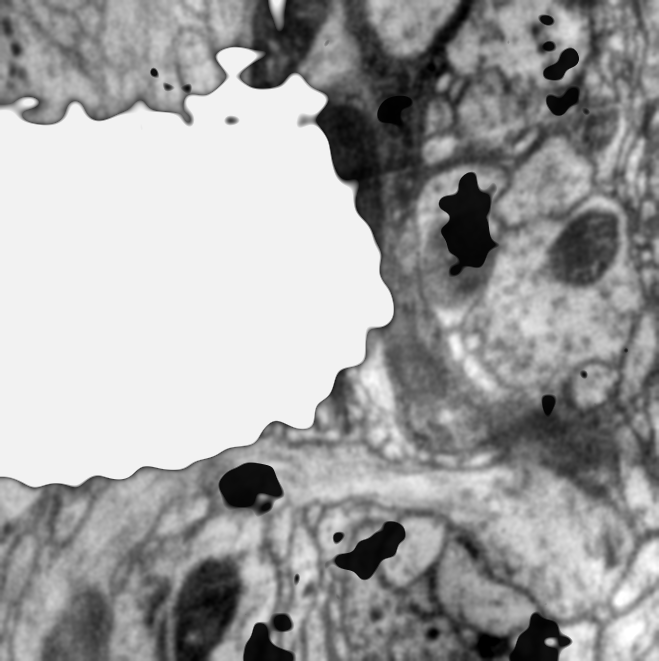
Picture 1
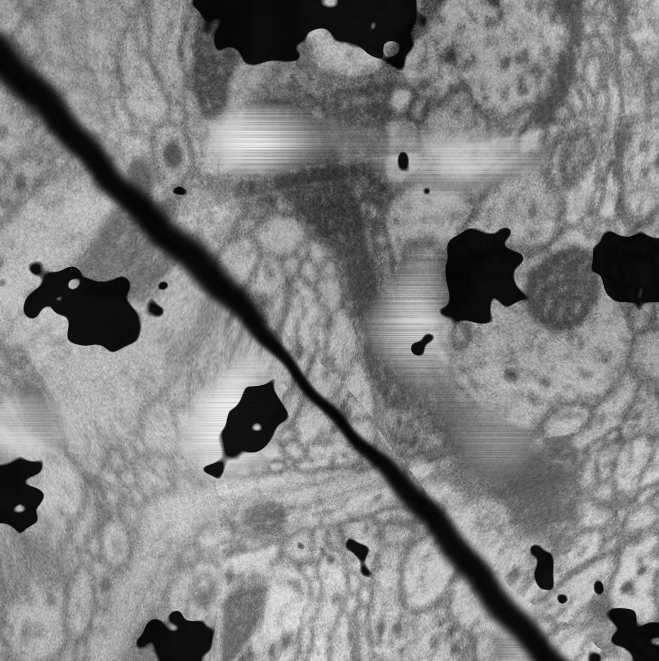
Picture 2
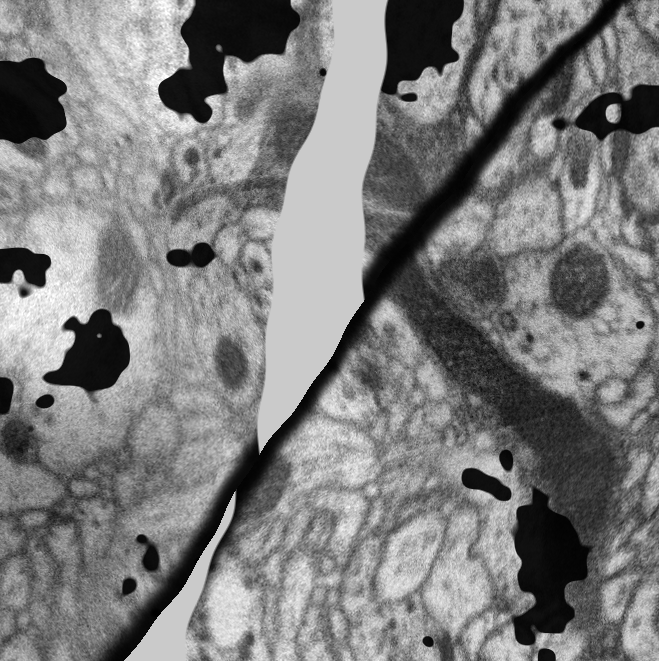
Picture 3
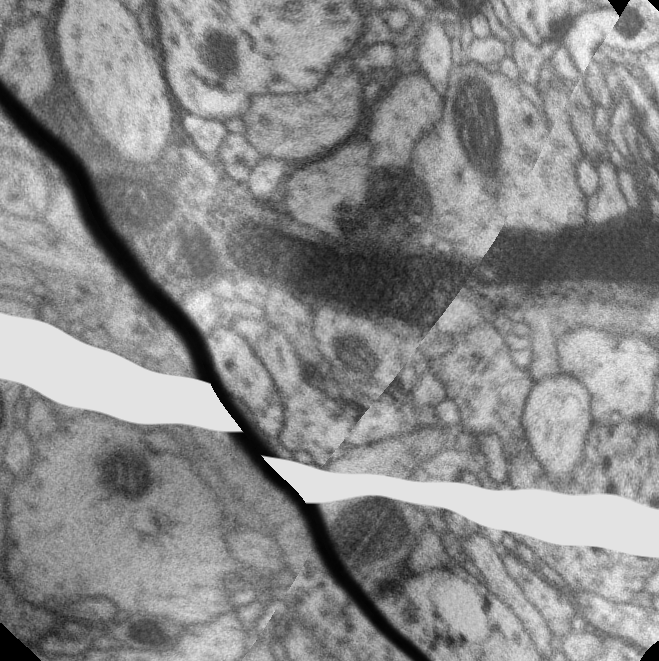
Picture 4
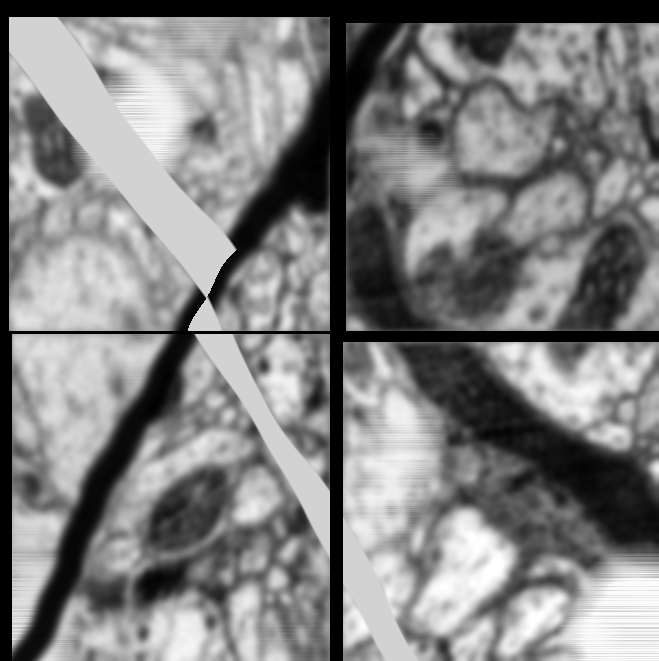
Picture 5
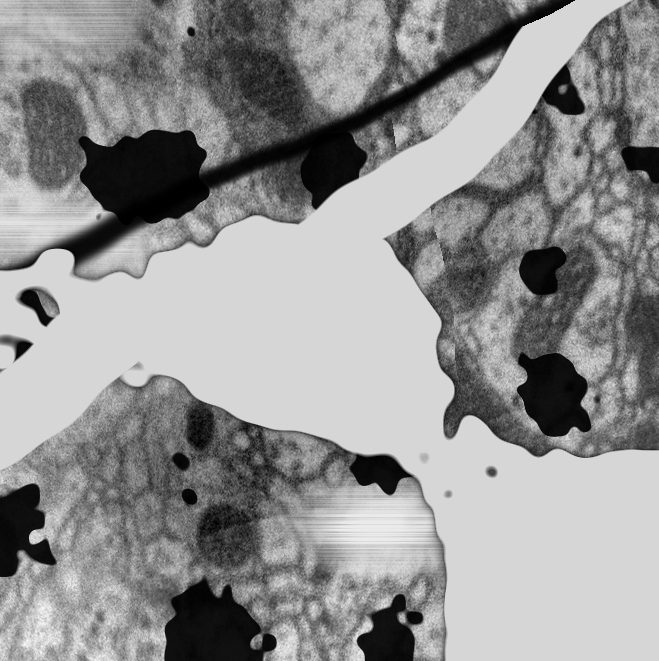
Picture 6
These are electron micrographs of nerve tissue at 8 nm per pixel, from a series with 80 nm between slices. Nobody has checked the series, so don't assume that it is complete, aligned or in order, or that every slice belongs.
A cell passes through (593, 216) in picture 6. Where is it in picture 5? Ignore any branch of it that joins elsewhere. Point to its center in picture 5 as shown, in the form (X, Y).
(610, 192)

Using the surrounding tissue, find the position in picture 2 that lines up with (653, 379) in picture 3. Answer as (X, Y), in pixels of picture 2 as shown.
(617, 408)

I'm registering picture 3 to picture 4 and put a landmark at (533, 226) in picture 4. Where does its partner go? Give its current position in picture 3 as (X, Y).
(538, 382)

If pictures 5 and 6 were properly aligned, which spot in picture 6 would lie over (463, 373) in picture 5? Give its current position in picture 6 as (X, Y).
(464, 376)

